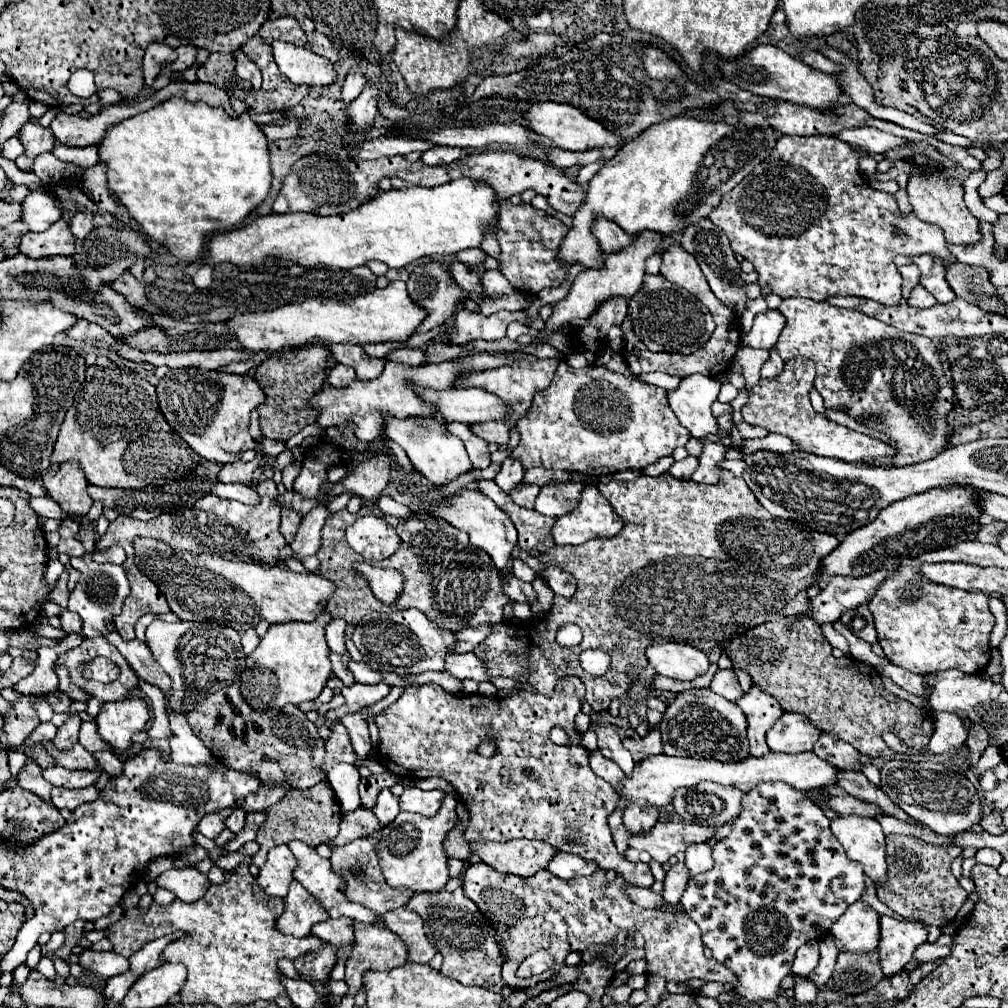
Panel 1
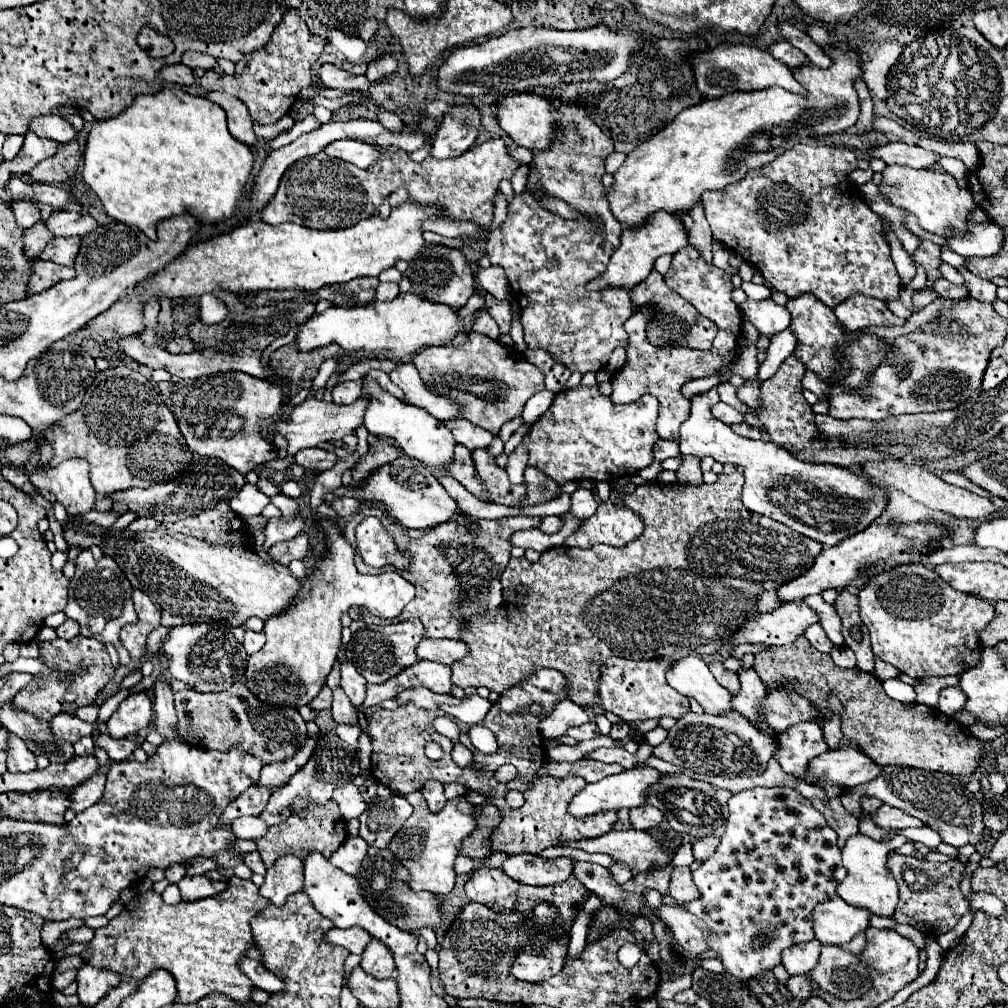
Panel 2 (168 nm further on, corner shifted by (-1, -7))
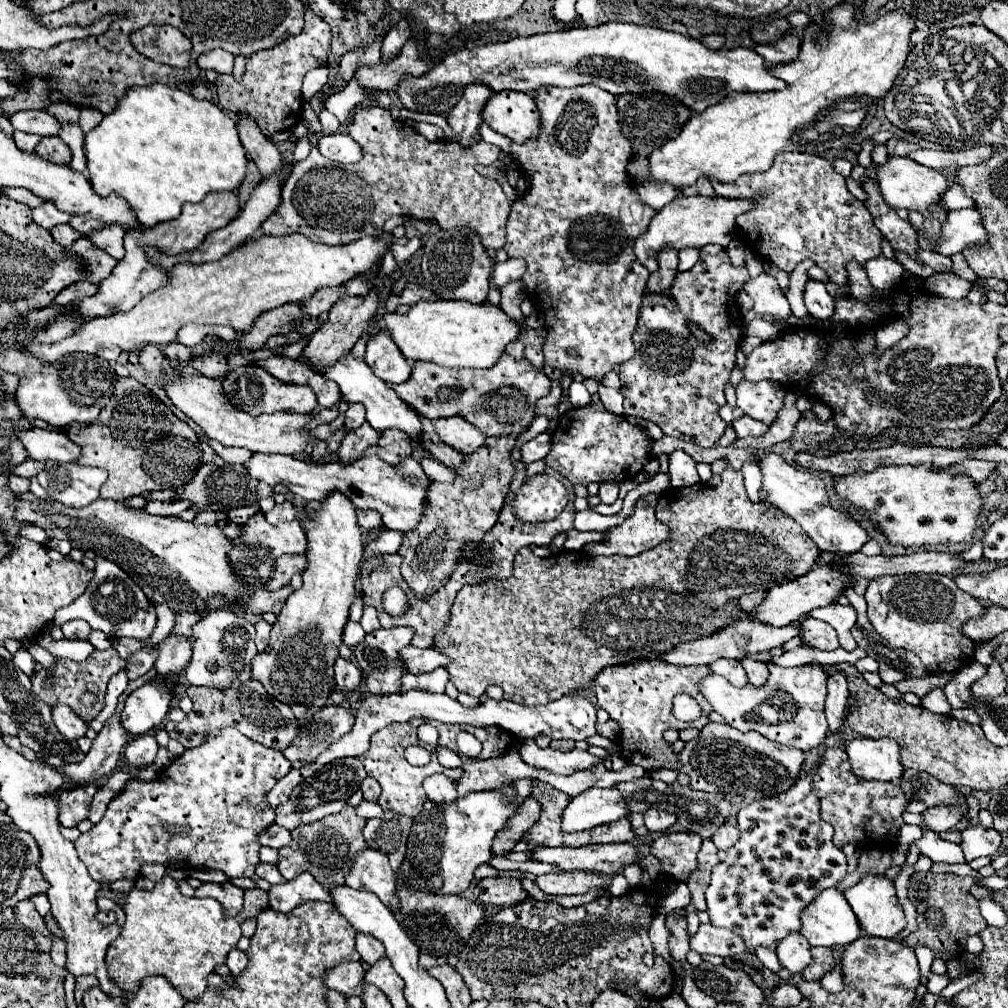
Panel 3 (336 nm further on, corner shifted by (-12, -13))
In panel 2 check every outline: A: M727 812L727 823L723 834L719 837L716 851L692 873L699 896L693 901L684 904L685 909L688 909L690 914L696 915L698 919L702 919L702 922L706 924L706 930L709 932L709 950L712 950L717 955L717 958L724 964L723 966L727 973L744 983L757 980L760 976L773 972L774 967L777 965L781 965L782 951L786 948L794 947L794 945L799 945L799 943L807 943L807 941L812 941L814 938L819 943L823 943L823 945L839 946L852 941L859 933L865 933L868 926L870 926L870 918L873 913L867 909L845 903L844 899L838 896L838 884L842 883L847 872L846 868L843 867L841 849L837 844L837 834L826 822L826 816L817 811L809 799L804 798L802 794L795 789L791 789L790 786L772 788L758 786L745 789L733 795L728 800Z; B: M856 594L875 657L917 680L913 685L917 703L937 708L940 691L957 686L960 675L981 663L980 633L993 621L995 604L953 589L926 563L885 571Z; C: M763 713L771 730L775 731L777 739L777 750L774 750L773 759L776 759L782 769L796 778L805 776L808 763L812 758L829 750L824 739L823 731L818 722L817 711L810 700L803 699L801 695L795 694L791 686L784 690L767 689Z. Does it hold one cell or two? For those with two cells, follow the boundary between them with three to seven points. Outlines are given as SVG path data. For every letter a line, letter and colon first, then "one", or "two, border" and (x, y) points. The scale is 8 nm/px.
A: two, border (838, 896), (820, 902), (810, 912), (810, 916), (813, 919), (813, 934), (815, 937)
B: two, border (958, 676), (930, 675), (923, 676), (917, 680)
C: two, border (817, 721), (800, 721), (788, 726), (776, 735)

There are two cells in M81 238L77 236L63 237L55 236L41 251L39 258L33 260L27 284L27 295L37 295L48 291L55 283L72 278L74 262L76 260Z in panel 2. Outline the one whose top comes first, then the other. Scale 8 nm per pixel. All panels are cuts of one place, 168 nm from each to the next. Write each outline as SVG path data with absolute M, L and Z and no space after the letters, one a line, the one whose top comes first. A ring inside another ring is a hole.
M55 236L41 251L39 259L72 269L80 246L80 237Z
M42 259L33 260L27 284L27 295L48 291L55 283L72 278L71 268Z

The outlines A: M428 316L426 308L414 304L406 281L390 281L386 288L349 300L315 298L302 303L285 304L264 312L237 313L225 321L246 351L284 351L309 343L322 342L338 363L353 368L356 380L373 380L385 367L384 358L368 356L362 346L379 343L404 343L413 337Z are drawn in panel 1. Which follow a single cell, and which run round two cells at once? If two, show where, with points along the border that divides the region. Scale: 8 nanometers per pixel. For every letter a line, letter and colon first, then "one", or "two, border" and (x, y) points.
A: two, border (323, 344), (325, 342), (337, 342), (355, 343), (361, 346)

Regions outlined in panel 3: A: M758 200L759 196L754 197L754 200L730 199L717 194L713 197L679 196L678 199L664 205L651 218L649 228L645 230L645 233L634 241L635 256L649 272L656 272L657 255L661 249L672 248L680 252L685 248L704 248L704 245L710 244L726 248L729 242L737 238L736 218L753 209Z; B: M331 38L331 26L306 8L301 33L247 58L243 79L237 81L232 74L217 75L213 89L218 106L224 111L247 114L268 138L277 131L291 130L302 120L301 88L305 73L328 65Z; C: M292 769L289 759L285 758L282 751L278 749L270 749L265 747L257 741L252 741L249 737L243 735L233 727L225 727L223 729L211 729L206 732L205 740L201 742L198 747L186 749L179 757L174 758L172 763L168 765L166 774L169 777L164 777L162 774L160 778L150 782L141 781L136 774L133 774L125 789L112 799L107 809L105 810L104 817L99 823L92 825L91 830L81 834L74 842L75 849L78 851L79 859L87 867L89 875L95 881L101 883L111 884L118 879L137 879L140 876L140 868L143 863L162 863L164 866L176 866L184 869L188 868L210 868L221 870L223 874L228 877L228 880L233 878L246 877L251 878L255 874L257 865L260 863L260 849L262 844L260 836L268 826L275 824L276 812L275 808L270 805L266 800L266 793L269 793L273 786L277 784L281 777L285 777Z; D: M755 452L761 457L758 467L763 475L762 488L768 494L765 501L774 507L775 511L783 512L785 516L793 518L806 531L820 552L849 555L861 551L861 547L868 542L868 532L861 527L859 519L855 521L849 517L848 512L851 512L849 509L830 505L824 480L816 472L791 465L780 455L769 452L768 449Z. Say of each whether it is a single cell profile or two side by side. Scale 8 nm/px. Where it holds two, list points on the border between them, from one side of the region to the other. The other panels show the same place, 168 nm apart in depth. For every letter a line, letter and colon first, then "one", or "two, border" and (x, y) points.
A: one
B: one
C: one
D: one

